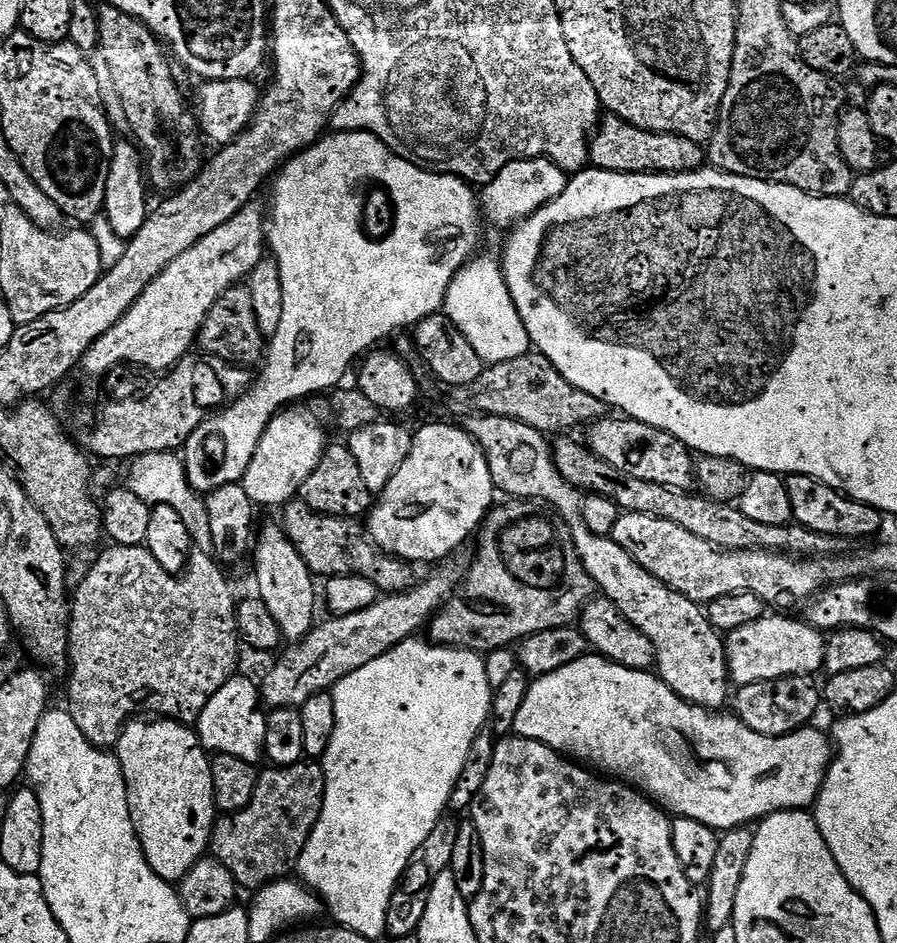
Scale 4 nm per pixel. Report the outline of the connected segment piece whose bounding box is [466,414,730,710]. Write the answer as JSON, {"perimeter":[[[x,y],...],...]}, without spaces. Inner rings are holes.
{"perimeter":[[[479,414],[467,417],[466,431],[476,439],[476,444],[484,451],[484,457],[490,466],[492,486],[497,493],[505,492],[508,495],[505,497],[515,498],[520,502],[541,500],[542,503],[549,504],[553,508],[551,511],[559,517],[563,527],[572,535],[572,545],[576,547],[576,553],[582,562],[584,572],[590,574],[593,585],[599,591],[600,588],[604,591],[601,592],[603,599],[609,600],[632,625],[638,630],[642,630],[642,634],[646,634],[646,638],[650,638],[650,642],[656,647],[654,668],[660,680],[666,682],[666,686],[670,686],[670,690],[674,690],[674,694],[678,694],[678,698],[682,698],[694,706],[709,710],[723,709],[725,707],[723,704],[727,700],[729,703],[730,700],[730,677],[728,656],[724,652],[725,641],[722,639],[721,633],[710,626],[705,609],[695,600],[686,598],[681,592],[675,592],[670,586],[666,586],[661,580],[654,578],[654,574],[647,572],[629,552],[622,550],[622,546],[618,546],[609,537],[594,534],[586,526],[584,521],[585,497],[580,489],[575,488],[570,482],[566,482],[566,478],[562,478],[558,474],[549,437],[517,420]]]}

